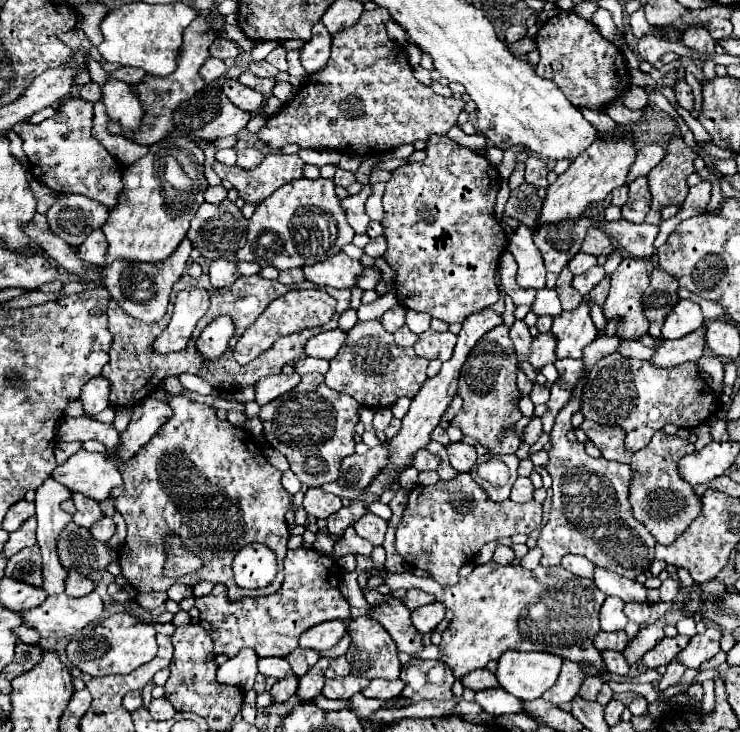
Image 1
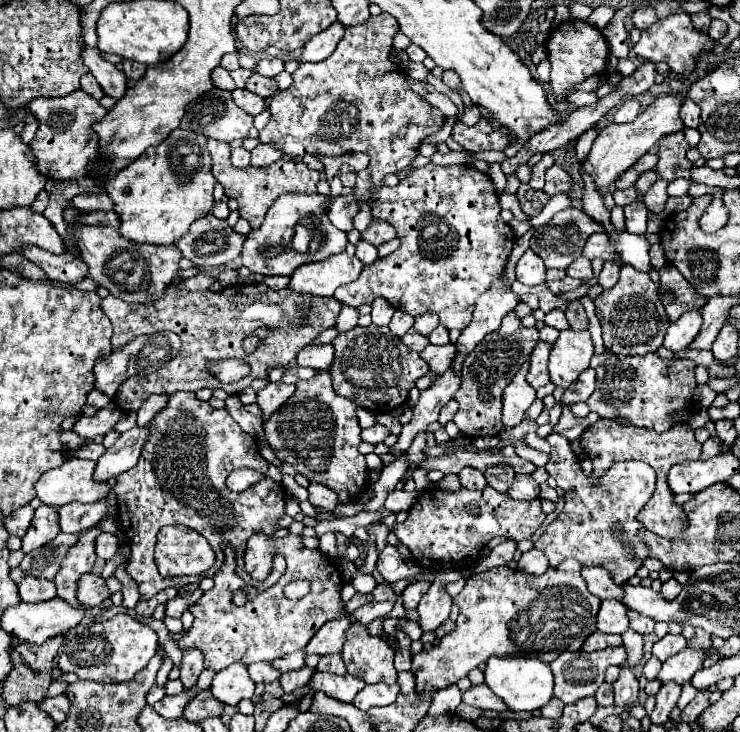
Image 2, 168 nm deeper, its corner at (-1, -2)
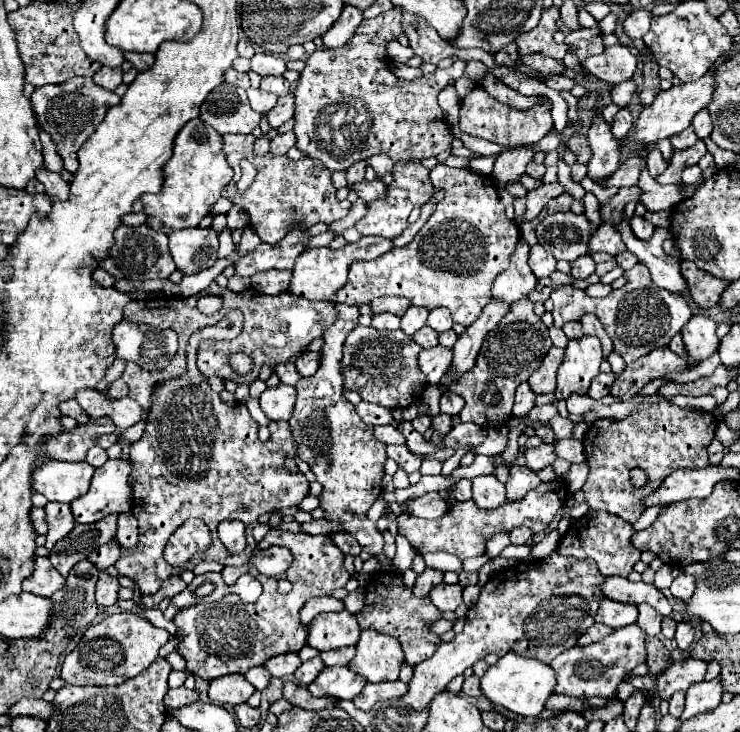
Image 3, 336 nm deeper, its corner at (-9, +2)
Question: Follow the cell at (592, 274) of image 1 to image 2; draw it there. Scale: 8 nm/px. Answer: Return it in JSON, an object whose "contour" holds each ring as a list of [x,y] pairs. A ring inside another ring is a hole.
{"contour":[[[569,276],[561,278],[561,280],[555,280],[555,282],[545,282],[547,288],[553,292],[553,294],[559,294],[559,292],[571,292],[575,290],[577,286],[581,286],[581,280],[573,280]]]}

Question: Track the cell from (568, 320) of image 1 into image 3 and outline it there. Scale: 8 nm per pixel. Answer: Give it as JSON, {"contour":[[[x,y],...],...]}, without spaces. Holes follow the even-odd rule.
{"contour":[[[583,336],[569,340],[565,358],[557,370],[557,396],[567,398],[571,392],[585,394],[591,380],[597,376],[601,362],[603,354],[599,338]]]}

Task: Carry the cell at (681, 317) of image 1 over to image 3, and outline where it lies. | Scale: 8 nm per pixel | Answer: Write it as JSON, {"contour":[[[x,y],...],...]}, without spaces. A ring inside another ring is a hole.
{"contour":[[[705,312],[691,316],[691,320],[681,328],[683,344],[697,362],[705,360],[717,350],[719,338],[715,336],[715,328],[717,328],[715,320]]]}

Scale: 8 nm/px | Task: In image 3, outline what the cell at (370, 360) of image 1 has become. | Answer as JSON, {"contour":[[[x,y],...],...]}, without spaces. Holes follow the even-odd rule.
{"contour":[[[355,326],[343,344],[343,376],[345,388],[355,390],[363,400],[381,404],[383,408],[407,408],[421,398],[425,390],[425,374],[421,374],[417,356],[421,348],[403,330],[377,330],[373,326]]]}

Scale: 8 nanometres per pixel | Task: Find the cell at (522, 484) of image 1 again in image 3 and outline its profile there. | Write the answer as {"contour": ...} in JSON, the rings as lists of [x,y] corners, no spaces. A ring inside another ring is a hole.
{"contour":[[[513,466],[509,470],[509,480],[507,480],[507,498],[509,500],[519,500],[523,498],[529,490],[537,488],[541,484],[541,478],[537,476],[537,472],[523,468],[523,466]]]}

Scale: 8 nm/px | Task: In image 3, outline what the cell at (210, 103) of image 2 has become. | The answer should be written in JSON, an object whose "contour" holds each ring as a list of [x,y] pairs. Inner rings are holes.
{"contour":[[[223,82],[221,86],[217,86],[217,88],[205,98],[205,102],[203,102],[203,106],[201,106],[201,116],[199,116],[199,118],[201,118],[205,124],[213,126],[219,134],[251,134],[253,128],[259,126],[259,122],[261,122],[263,116],[269,120],[267,114],[257,114],[257,112],[249,106],[249,100],[247,100],[245,90]]]}

